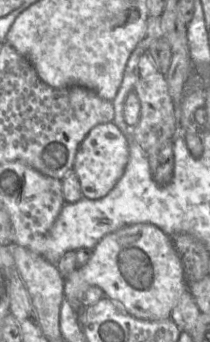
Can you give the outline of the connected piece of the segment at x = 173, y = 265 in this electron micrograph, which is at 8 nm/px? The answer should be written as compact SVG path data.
M138 223L125 226L103 237L94 247L92 257L81 267L77 267L65 278L64 295L68 301L81 301L84 292L91 286L98 286L106 297L120 302L130 315L143 320L171 318L174 307L188 288L181 258L172 238L161 228L151 223Z

